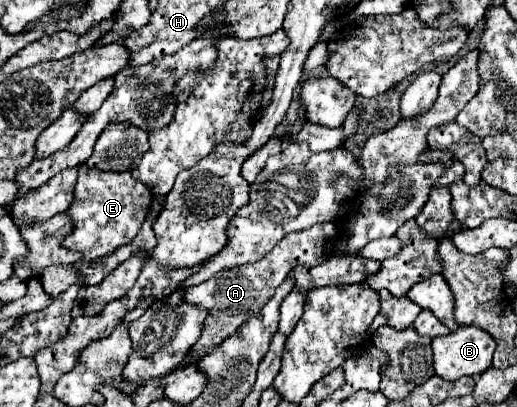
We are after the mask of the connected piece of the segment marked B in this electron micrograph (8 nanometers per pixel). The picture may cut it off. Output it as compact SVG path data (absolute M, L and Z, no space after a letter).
M463 326L457 332L433 338L431 348L433 348L435 374L443 380L459 380L461 376L477 376L491 366L491 358L495 352L495 340L483 328Z

